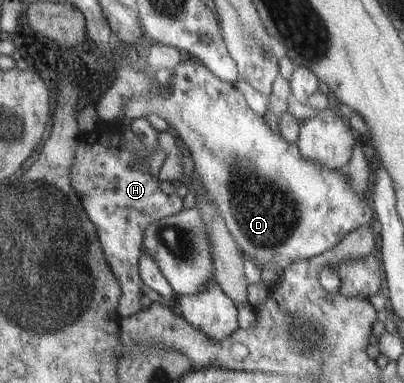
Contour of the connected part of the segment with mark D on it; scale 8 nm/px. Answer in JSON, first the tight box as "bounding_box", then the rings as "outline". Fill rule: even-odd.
{"bounding_box":[124,59,377,268],"outline":[[[192,59],[182,61],[173,73],[170,98],[161,98],[156,92],[136,96],[125,103],[124,118],[134,120],[156,113],[176,128],[179,141],[191,152],[195,177],[207,187],[229,233],[247,258],[286,268],[294,261],[311,259],[328,252],[358,228],[377,228],[376,212],[368,196],[357,193],[346,168],[330,169],[319,161],[302,157],[296,142],[286,142],[281,135],[274,134],[266,119],[253,110],[245,101],[245,94],[233,82],[224,81],[213,70]]]}

